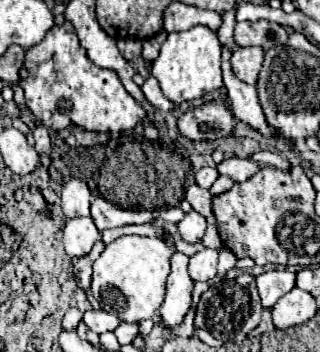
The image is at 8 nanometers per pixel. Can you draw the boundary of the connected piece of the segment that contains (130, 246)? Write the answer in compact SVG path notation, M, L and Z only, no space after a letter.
M126 235L104 247L94 263L90 293L104 311L112 311L122 323L152 319L164 301L164 285L170 273L170 247L156 237Z

